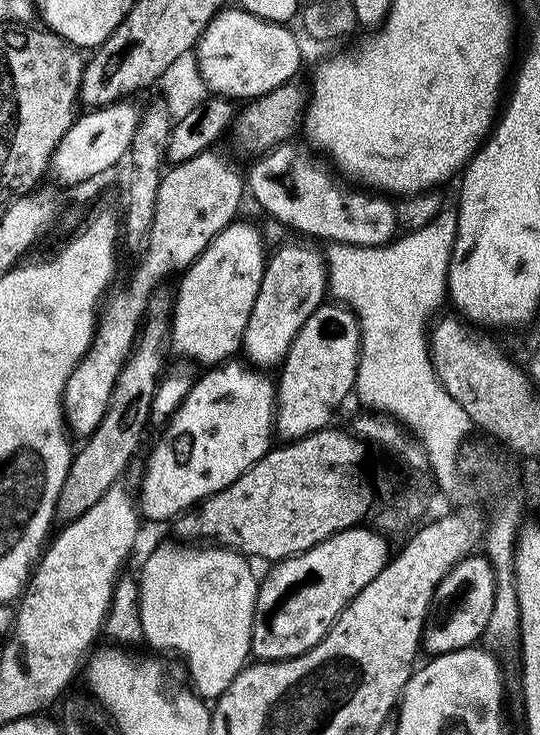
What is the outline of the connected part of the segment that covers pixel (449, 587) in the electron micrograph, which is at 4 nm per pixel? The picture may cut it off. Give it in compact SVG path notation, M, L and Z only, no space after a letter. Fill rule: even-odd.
M469 554L459 560L436 587L428 623L424 626L423 651L428 651L427 655L434 657L459 648L473 647L479 641L476 639L483 637L488 631L490 610L494 608L495 589L494 570L487 556Z

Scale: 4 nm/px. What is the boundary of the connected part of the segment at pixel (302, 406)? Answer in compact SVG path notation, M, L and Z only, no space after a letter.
M336 302L317 307L299 328L280 365L273 420L275 435L281 441L291 442L327 427L338 406L355 389L359 357L360 323L354 311Z

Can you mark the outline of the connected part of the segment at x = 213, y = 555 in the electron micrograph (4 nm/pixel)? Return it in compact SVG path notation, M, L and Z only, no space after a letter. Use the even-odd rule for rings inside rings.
M192 542L175 543L158 545L140 568L141 629L146 644L152 647L149 649L160 654L177 652L188 663L188 672L192 675L190 684L197 696L215 698L228 689L230 682L234 682L252 656L252 623L258 576L252 573L248 565L251 563L231 548L197 546Z

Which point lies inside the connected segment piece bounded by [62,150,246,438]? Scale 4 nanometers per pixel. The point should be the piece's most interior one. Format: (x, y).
(196, 199)

